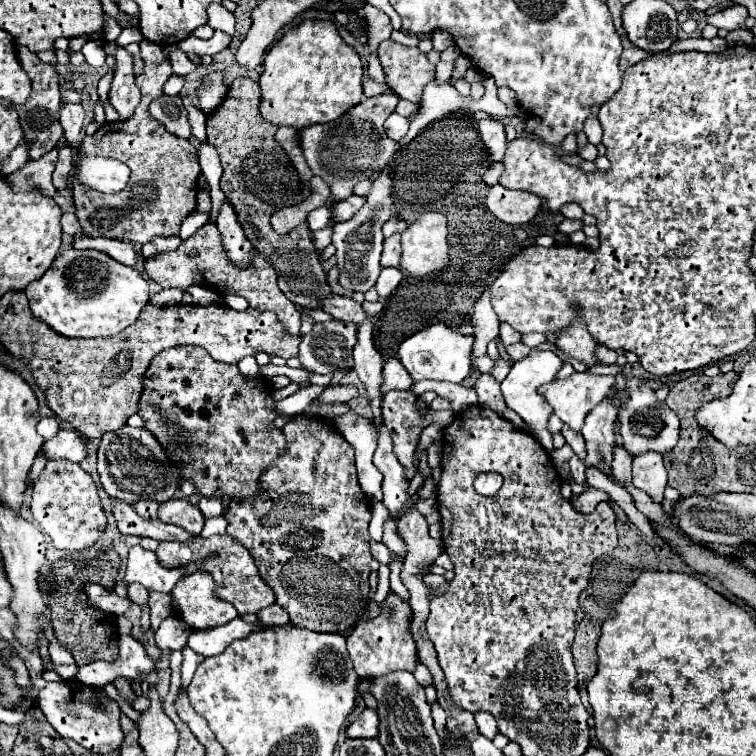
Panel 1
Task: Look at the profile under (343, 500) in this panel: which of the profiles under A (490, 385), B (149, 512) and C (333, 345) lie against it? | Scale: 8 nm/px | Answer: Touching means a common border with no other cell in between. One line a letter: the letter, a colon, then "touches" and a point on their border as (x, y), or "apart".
A: apart
B: apart
C: apart

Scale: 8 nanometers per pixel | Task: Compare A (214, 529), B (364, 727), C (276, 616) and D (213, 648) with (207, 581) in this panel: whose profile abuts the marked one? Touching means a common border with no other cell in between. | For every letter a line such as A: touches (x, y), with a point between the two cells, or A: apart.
A: apart
B: apart
C: apart
D: touches (216, 626)

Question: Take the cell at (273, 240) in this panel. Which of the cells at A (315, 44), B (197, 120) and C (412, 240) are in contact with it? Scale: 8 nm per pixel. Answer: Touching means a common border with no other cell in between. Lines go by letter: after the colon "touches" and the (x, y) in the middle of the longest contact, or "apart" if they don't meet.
A: touches (260, 111)
B: touches (205, 129)
C: apart

